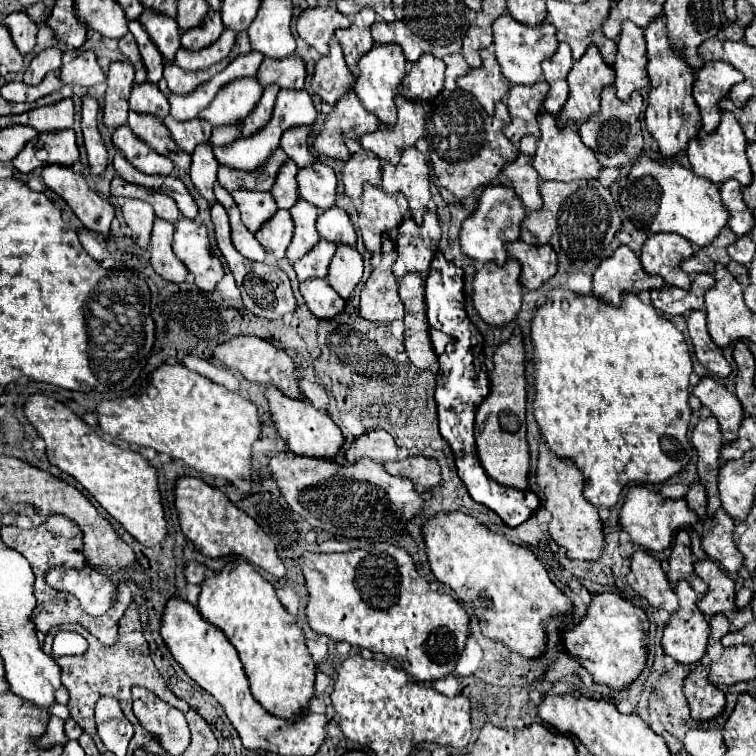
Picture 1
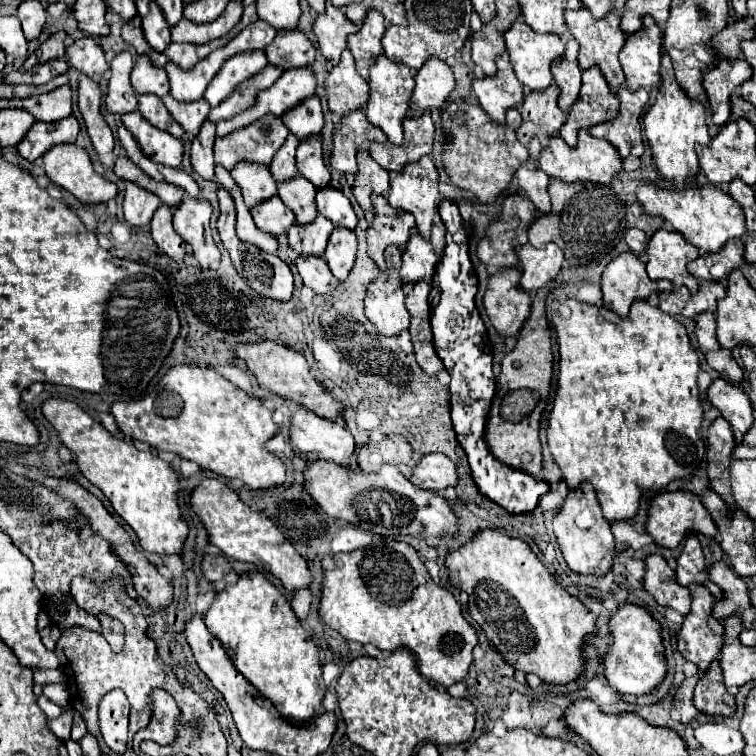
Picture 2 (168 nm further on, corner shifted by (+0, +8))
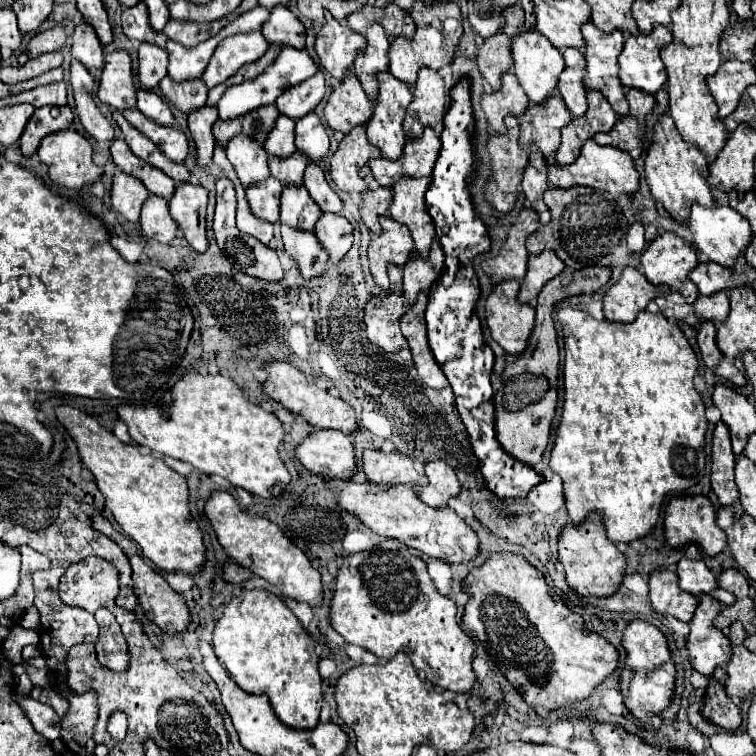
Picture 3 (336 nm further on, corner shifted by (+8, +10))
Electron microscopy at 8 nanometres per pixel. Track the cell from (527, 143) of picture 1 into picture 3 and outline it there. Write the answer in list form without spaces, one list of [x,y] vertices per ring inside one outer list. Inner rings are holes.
[[[533,149],[531,155],[529,155],[529,163],[523,171],[521,189],[523,189],[525,197],[531,201],[533,209],[537,211],[541,225],[547,225],[549,219],[551,219],[549,209],[543,203],[543,191],[547,187],[549,187],[549,183],[547,183],[547,171],[545,171],[545,157]]]

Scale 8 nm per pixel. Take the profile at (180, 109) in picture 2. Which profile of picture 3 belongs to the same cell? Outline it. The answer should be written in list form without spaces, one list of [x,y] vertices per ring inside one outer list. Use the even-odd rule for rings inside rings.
[[[165,77],[159,83],[159,89],[161,89],[163,97],[167,99],[167,103],[175,105],[185,115],[189,115],[191,111],[203,107],[205,99],[207,99],[207,87],[205,87],[205,83],[201,79],[199,81],[175,83],[169,77]]]

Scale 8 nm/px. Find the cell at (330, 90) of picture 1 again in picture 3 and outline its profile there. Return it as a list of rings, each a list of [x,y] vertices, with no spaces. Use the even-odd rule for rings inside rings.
[[[353,71],[345,73],[345,81],[337,81],[325,105],[325,119],[331,129],[349,133],[355,125],[365,125],[373,113],[359,79]]]

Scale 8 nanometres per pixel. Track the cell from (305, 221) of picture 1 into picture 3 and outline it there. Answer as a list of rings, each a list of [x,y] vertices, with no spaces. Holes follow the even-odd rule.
[[[293,153],[291,157],[279,159],[279,157],[269,157],[269,171],[275,179],[279,179],[283,185],[295,185],[297,189],[303,185],[301,177],[307,167],[307,159],[301,153]]]

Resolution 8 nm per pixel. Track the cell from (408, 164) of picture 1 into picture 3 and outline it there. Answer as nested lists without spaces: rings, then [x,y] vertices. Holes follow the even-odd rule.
[[[401,177],[401,181],[393,185],[393,201],[389,207],[389,215],[409,227],[415,249],[421,257],[427,257],[435,239],[435,225],[425,205],[429,183],[431,177]]]

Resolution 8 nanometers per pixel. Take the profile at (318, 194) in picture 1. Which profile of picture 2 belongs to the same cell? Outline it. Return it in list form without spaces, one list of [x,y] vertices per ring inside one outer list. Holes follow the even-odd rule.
[[[309,135],[297,147],[297,169],[299,173],[309,179],[315,187],[323,187],[329,183],[329,169],[325,167],[323,159],[323,137]]]

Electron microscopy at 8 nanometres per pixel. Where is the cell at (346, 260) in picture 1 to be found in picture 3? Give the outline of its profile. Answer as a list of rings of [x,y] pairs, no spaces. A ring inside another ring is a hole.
[[[323,213],[315,225],[315,235],[319,245],[327,251],[329,263],[335,267],[353,243],[353,225],[341,215]]]

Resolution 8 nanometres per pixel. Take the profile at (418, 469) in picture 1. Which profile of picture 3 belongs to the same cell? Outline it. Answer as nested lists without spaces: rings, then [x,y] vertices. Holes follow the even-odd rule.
[[[429,461],[425,465],[427,485],[417,487],[417,497],[429,507],[441,507],[449,497],[455,497],[461,491],[461,485],[455,477],[455,471],[445,465],[445,461]]]

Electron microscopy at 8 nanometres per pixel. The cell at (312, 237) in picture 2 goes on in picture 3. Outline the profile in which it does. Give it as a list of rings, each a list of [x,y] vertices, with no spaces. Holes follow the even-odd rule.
[[[305,187],[283,189],[283,195],[281,195],[281,223],[283,225],[289,225],[301,231],[313,231],[317,217],[321,217],[321,209],[317,209],[317,203],[309,197]]]

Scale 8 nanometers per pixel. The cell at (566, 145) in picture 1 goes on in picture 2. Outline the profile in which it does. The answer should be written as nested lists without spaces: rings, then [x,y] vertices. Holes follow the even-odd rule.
[[[589,131],[579,133],[579,145],[577,149],[571,149],[563,139],[551,139],[549,147],[541,151],[541,169],[553,177],[561,179],[565,183],[575,183],[575,181],[591,181],[591,183],[601,183],[601,185],[611,185],[617,173],[623,169],[623,159],[619,151],[605,139],[595,139],[589,135]]]

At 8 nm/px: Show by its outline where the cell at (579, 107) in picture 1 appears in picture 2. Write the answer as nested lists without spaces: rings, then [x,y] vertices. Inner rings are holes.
[[[591,67],[583,73],[581,99],[569,111],[565,125],[561,127],[561,139],[569,147],[577,147],[577,133],[581,129],[589,129],[597,123],[611,121],[619,115],[619,99],[605,83],[605,77],[597,67]]]

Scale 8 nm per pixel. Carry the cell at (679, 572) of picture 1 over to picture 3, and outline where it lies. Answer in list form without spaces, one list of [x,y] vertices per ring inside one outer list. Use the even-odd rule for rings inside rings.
[[[689,545],[685,549],[685,555],[681,557],[681,561],[677,563],[677,577],[679,577],[681,589],[685,589],[693,595],[707,593],[707,595],[715,597],[717,601],[721,601],[723,605],[731,605],[735,601],[735,597],[731,593],[727,593],[725,589],[721,589],[717,585],[715,575],[707,569],[701,551],[695,545]]]

